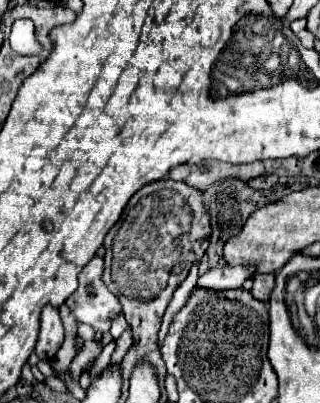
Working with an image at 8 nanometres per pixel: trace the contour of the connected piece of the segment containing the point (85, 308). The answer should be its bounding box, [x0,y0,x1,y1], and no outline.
[66,255,122,332]

